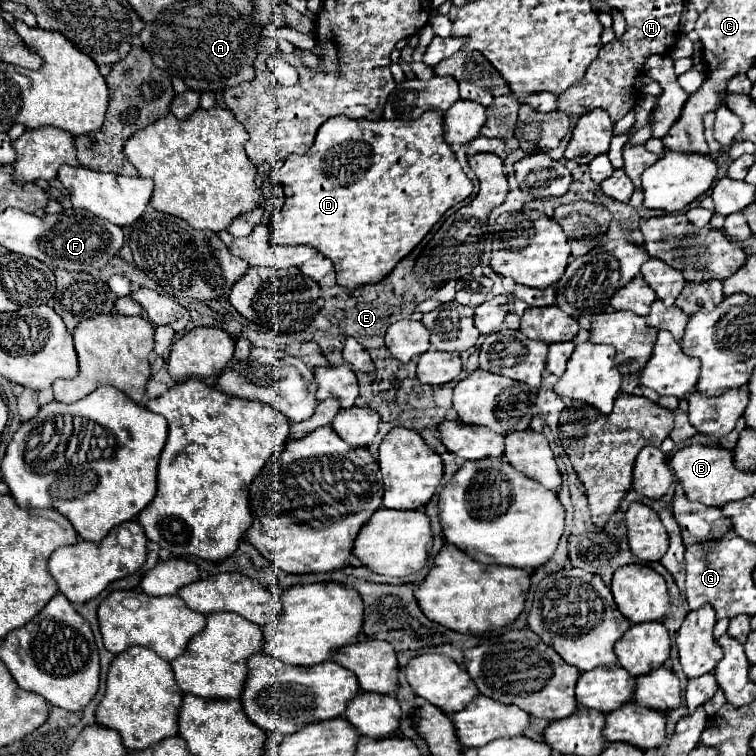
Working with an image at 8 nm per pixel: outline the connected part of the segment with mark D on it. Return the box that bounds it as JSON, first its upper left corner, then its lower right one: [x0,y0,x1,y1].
[270,110,472,288]

